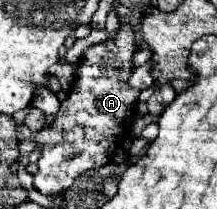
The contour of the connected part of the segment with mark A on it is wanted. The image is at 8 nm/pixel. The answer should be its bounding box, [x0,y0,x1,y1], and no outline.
[16,25,138,193]

